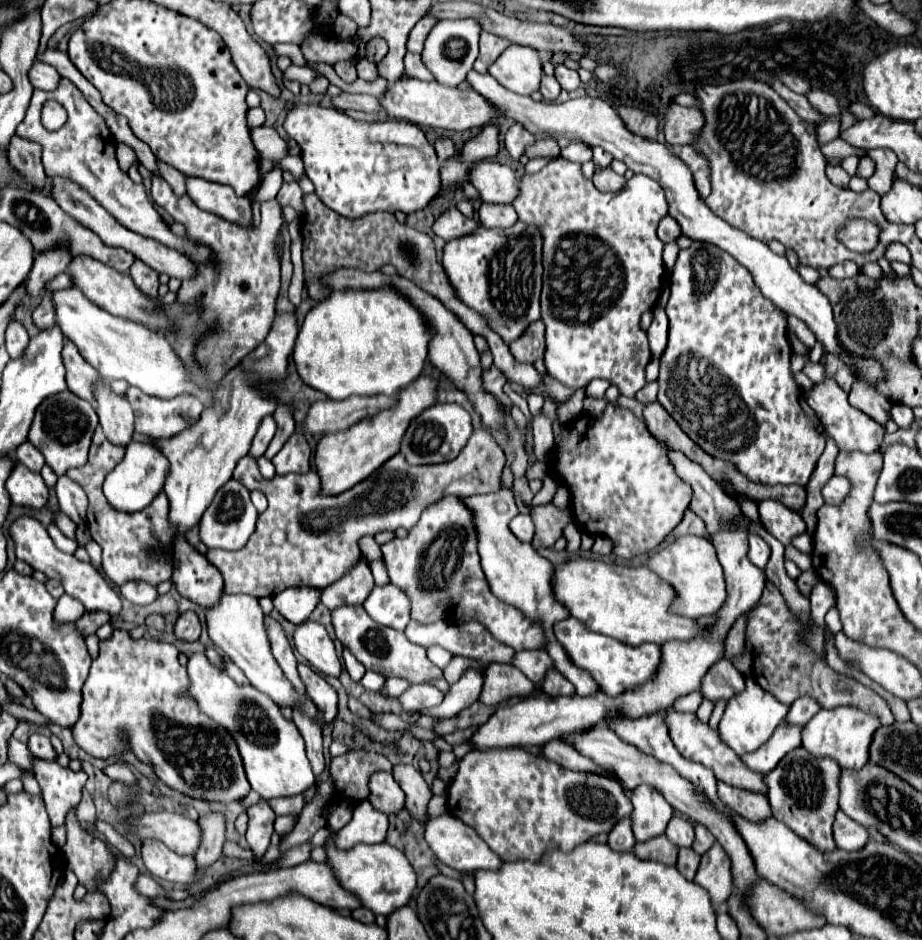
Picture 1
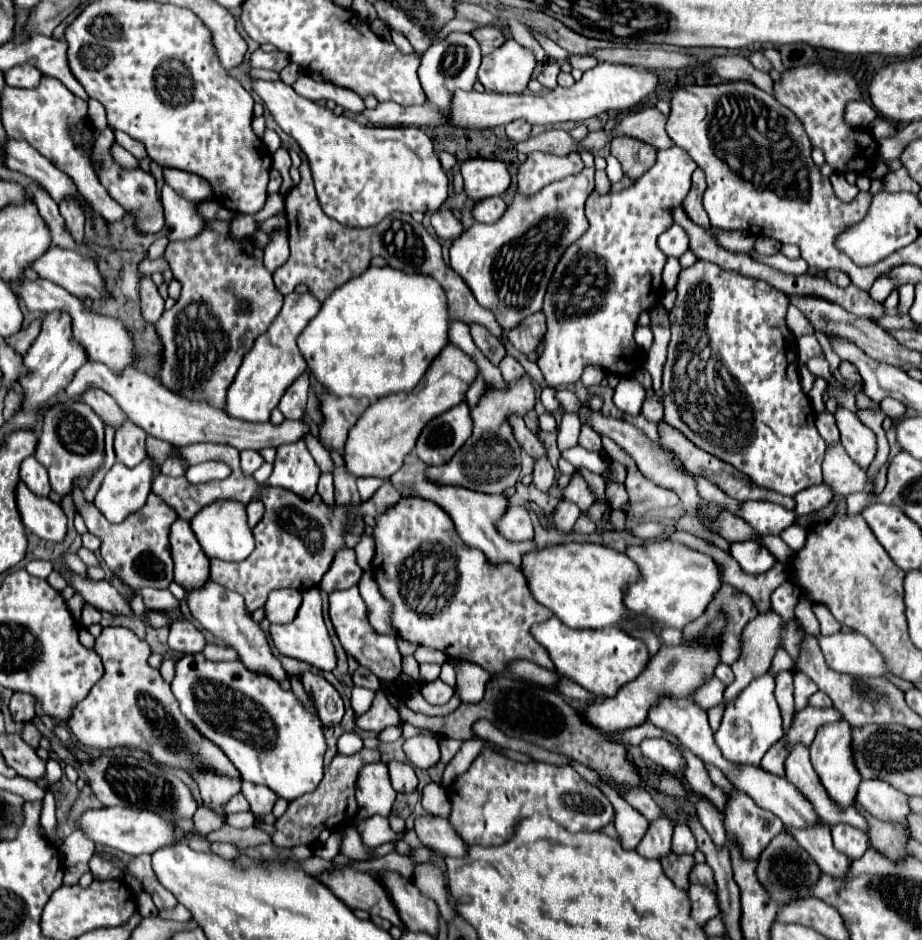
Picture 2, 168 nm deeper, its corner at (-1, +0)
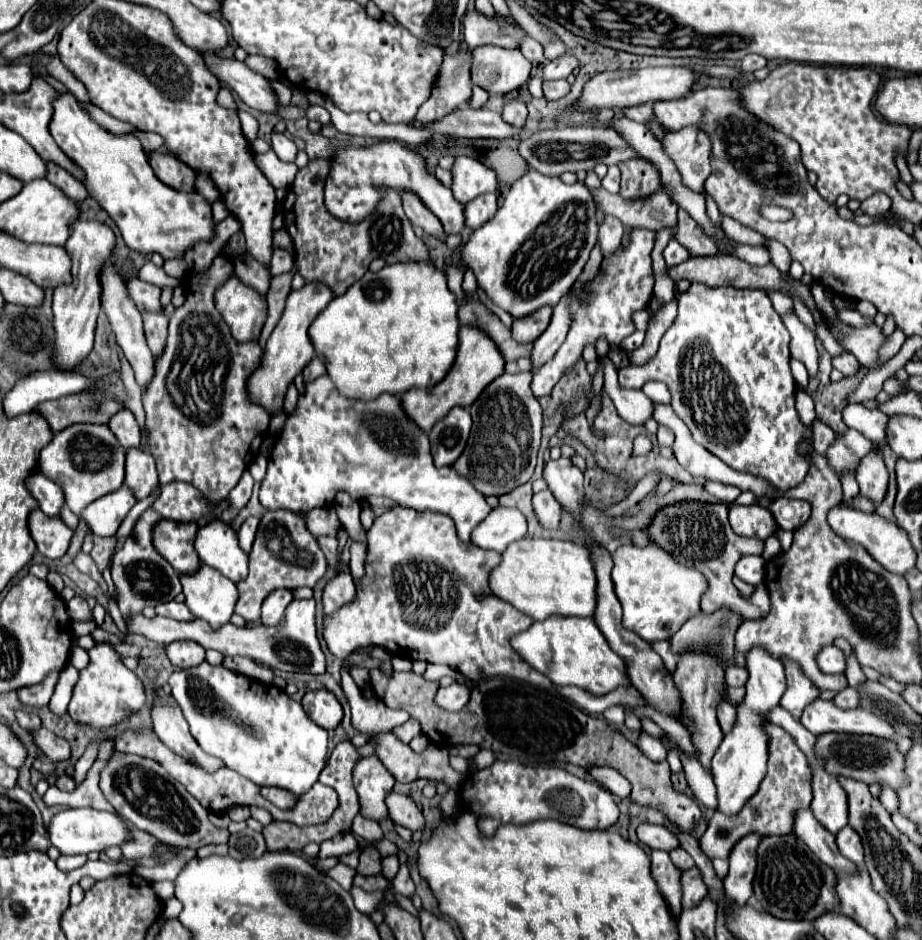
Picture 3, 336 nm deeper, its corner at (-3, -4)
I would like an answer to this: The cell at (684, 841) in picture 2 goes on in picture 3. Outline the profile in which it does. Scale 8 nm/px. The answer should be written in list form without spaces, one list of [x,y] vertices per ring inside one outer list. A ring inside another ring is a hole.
[[[681,847],[673,849],[669,855],[671,855],[671,861],[673,861],[681,871],[683,871],[683,869],[689,869],[689,867],[695,865],[693,859],[691,859],[691,855],[689,855],[685,849],[681,849]]]

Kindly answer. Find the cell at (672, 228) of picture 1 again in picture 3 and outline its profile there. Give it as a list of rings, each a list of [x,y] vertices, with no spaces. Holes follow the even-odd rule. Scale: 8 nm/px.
[[[671,237],[669,243],[667,243],[667,247],[665,247],[665,251],[663,251],[663,257],[665,257],[667,267],[675,267],[679,263],[685,263],[691,255],[689,255],[689,251],[677,239]]]

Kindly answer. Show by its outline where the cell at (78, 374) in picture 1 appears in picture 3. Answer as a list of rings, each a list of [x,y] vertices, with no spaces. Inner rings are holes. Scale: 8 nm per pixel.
[[[121,409],[117,411],[111,419],[109,419],[109,429],[113,431],[113,435],[119,439],[119,443],[123,447],[139,447],[141,443],[141,431],[139,425],[133,417],[133,413],[129,409]]]

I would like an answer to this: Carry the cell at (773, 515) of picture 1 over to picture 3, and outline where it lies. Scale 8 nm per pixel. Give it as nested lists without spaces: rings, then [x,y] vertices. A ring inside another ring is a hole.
[[[747,505],[747,507],[731,507],[729,509],[729,521],[735,533],[745,537],[759,537],[767,539],[777,531],[775,517],[769,509],[759,505]]]

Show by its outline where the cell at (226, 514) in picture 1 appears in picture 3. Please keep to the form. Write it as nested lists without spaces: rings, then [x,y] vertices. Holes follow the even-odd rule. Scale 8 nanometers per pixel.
[[[213,519],[207,525],[199,527],[195,551],[201,563],[217,569],[233,583],[247,577],[249,555],[239,547],[237,531],[221,519]]]

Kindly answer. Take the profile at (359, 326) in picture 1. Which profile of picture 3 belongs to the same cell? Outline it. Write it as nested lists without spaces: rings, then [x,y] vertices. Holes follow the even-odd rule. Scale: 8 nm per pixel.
[[[395,263],[381,271],[367,271],[343,295],[335,297],[309,327],[315,355],[323,359],[327,375],[347,399],[375,399],[381,393],[401,395],[413,387],[439,383],[455,361],[457,349],[457,303],[445,275],[427,263]]]

